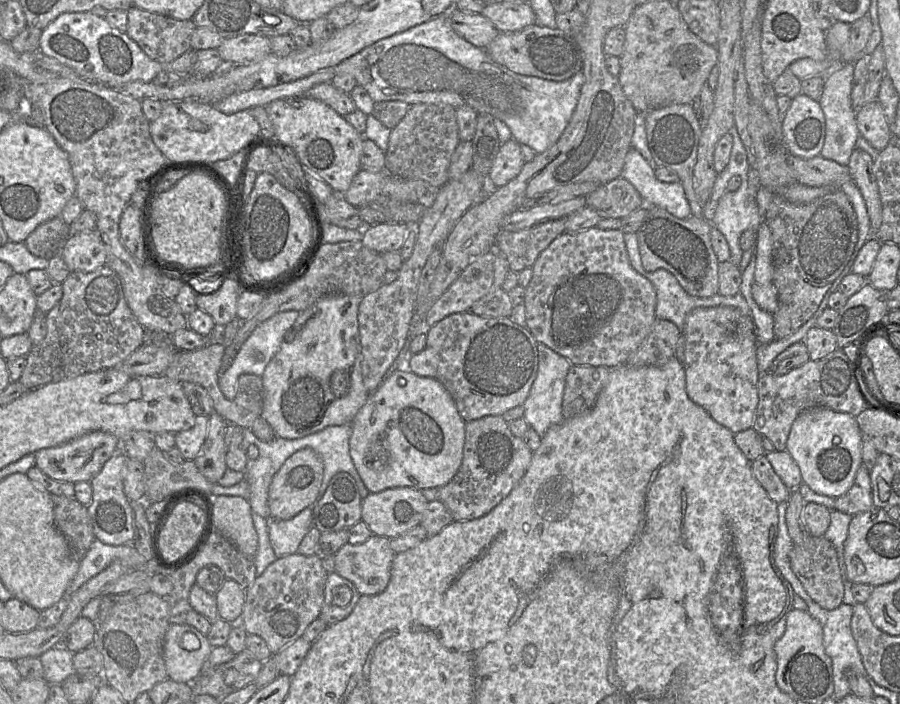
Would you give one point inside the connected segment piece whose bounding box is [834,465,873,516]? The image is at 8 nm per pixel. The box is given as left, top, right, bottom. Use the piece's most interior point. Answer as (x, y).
(858, 498)

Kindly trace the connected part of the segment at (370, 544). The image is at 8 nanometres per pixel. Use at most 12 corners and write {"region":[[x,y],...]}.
{"region":[[386,537],[347,542],[335,573],[363,595],[387,587],[395,552]]}

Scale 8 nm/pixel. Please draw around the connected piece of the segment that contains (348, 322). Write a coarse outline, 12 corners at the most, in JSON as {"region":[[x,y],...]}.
{"region":[[360,298],[299,312],[261,376],[261,417],[292,440],[350,425]]}

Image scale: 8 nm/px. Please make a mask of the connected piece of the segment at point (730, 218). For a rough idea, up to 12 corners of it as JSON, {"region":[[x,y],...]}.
{"region":[[748,181],[722,195],[711,220],[727,240],[737,267],[746,230],[762,223]]}

